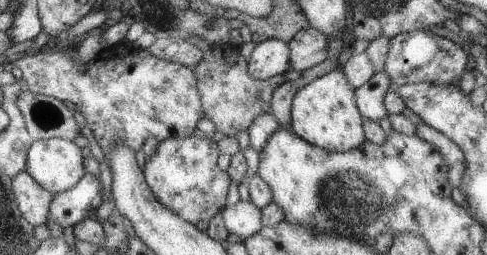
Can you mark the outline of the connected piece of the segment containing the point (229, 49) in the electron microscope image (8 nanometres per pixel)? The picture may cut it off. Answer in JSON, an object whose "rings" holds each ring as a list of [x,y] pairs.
{"rings":[[[231,43],[223,46],[211,45],[211,50],[204,52],[202,61],[193,70],[204,117],[211,120],[216,130],[227,137],[235,137],[237,132],[247,129],[258,114],[271,110],[273,91],[283,83],[282,75],[264,81],[253,78],[248,71],[248,61],[237,46]]]}

